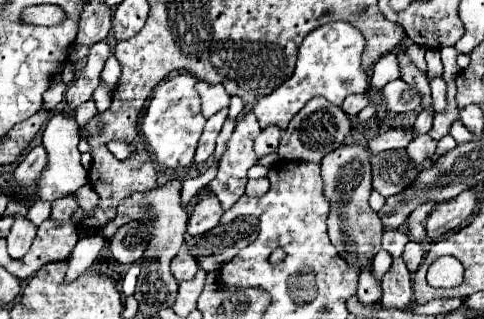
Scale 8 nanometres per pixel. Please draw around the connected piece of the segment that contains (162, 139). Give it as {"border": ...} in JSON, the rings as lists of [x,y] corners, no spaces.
{"border":[[[181,73],[175,77],[169,77],[167,81],[159,83],[155,87],[155,97],[149,103],[149,109],[143,117],[141,133],[145,135],[147,145],[151,145],[153,155],[161,167],[177,169],[187,167],[193,161],[193,153],[197,149],[197,141],[205,127],[205,117],[201,113],[201,99],[195,91],[197,79],[191,73]]]}

